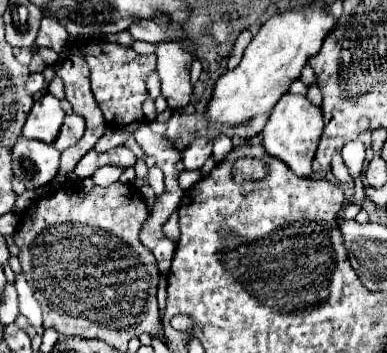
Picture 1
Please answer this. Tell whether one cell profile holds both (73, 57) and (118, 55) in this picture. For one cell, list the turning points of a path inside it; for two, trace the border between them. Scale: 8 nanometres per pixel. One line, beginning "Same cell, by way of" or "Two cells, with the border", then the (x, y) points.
Two cells, with the border (80, 42), (81, 49), (85, 51), (90, 69), (91, 90), (109, 127)

